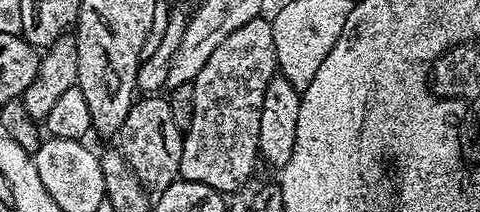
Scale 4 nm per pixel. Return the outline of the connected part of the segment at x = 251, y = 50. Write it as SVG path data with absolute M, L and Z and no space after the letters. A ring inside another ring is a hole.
M259 18L240 26L233 34L228 34L220 46L212 53L212 58L204 62L204 70L194 79L194 113L192 126L183 135L183 153L180 156L179 177L188 182L200 182L212 186L217 192L231 194L242 188L254 172L254 163L259 163L258 139L260 138L260 110L264 106L264 90L268 90L270 80L276 75L278 59L272 38L272 23Z

